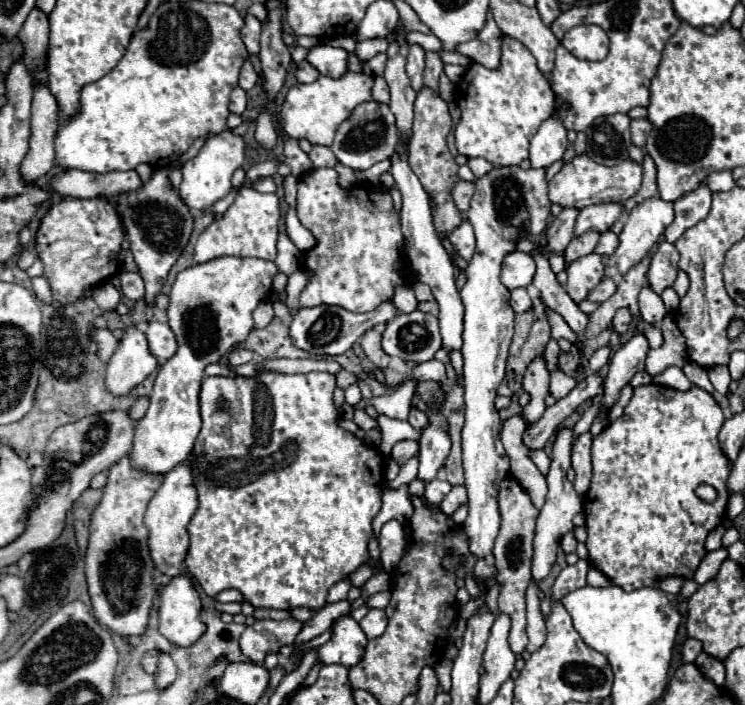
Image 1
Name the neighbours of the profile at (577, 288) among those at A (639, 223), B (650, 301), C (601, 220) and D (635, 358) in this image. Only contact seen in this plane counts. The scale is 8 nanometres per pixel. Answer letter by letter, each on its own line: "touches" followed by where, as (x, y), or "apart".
A: touches (603, 267)
B: apart
C: apart
D: apart

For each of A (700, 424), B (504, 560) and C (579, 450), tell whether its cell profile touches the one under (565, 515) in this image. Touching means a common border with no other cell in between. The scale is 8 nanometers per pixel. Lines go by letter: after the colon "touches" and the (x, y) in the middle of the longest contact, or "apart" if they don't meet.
A: touches (583, 504)
B: touches (533, 544)
C: touches (570, 454)

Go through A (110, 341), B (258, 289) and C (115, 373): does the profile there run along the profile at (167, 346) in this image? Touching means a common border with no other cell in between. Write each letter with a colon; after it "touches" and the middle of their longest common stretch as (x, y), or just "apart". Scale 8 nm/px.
A: apart
B: touches (176, 343)
C: touches (149, 350)

